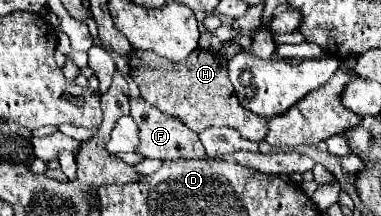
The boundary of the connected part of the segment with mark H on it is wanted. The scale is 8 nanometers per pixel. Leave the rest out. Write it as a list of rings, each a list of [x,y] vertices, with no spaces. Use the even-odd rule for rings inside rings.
[[[196,48],[184,62],[172,62],[152,52],[132,50],[130,78],[138,84],[140,94],[146,102],[164,110],[166,114],[172,114],[174,118],[182,118],[182,122],[194,132],[202,132],[210,126],[230,126],[238,130],[244,138],[260,142],[268,130],[268,120],[244,110],[234,96],[228,78],[226,58],[222,54],[212,54],[208,50]]]

